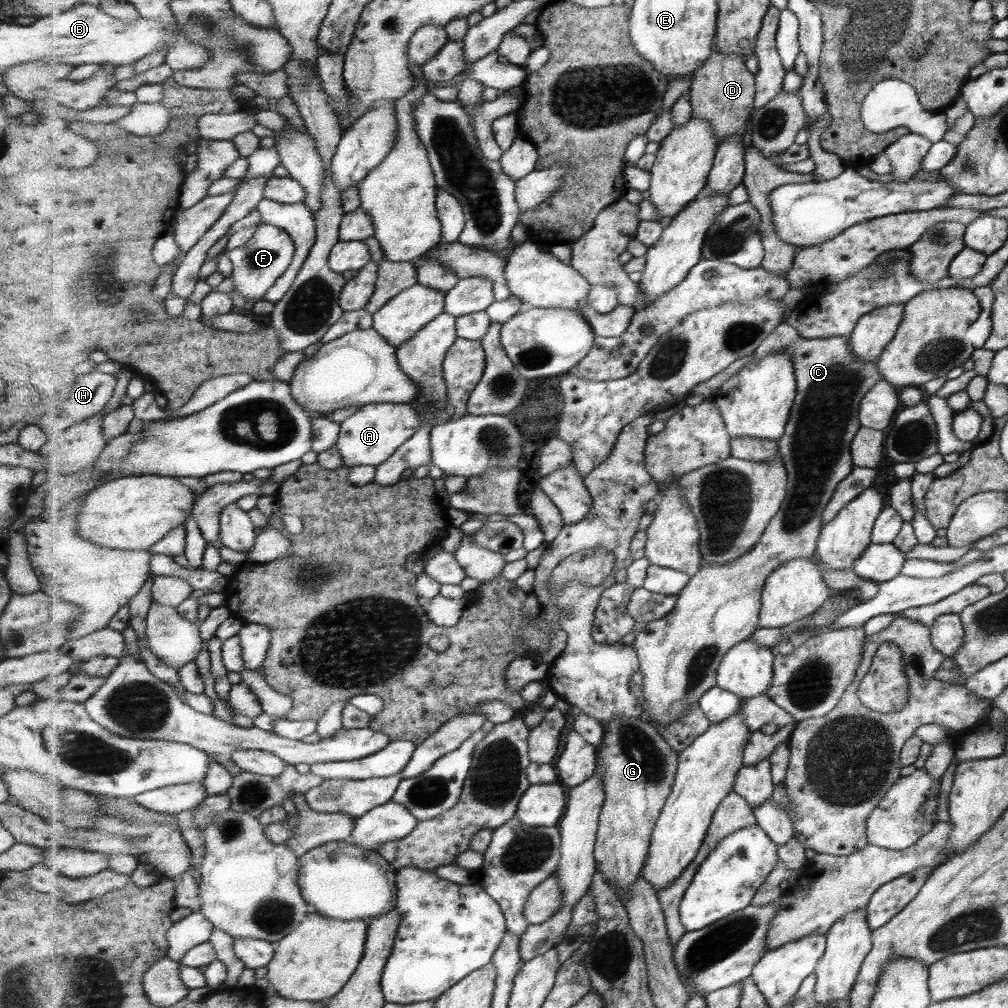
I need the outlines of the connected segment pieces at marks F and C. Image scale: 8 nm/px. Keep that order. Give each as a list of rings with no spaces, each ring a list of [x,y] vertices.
[[[260,222],[257,225],[257,232],[253,234],[253,239],[247,245],[225,252],[234,266],[233,272],[230,274],[235,283],[233,291],[236,294],[243,294],[249,300],[263,299],[267,291],[278,282],[279,278],[282,278],[290,267],[295,251],[295,242],[288,232],[274,224]]]
[[[783,322],[761,343],[754,358],[761,360],[773,350],[790,352],[798,380],[798,395],[790,414],[790,422],[787,423],[785,435],[778,441],[789,480],[788,494],[781,511],[769,523],[762,539],[755,544],[752,551],[722,564],[723,566],[706,564],[679,594],[678,604],[669,615],[634,626],[633,645],[638,652],[640,669],[645,675],[644,713],[650,716],[651,723],[657,722],[662,727],[670,727],[698,705],[702,696],[716,685],[718,668],[725,655],[737,644],[751,638],[760,627],[763,589],[775,569],[786,564],[788,560],[812,558],[816,554],[822,527],[825,526],[824,511],[838,490],[839,482],[850,475],[854,468],[850,460],[850,443],[861,426],[858,421],[860,400],[877,380],[882,379],[876,363],[860,361],[852,353],[851,344],[846,337],[808,339],[795,327]]]

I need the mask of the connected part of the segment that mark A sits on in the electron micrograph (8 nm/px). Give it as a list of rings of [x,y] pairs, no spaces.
[[[379,402],[362,406],[342,422],[337,449],[347,467],[377,466],[386,462],[407,443],[423,425],[418,412],[411,404]]]

